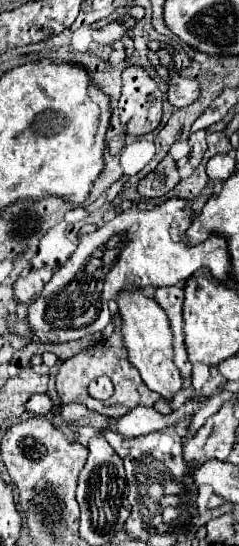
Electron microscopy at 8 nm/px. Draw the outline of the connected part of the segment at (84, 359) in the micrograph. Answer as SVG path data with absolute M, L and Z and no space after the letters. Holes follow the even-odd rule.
M118 316L114 318L116 330L110 338L86 348L84 352L80 352L78 356L66 360L60 364L60 372L56 376L56 390L58 396L62 400L62 404L72 404L72 402L82 402L86 404L90 410L94 412L102 412L108 418L116 420L120 416L124 416L126 412L130 412L136 406L154 406L154 402L158 400L158 396L154 396L154 392L150 392L140 378L140 372L126 360L126 350L122 348L122 334L120 334L120 320ZM98 376L108 376L114 384L114 394L108 400L94 400L88 394L88 384L98 378Z

